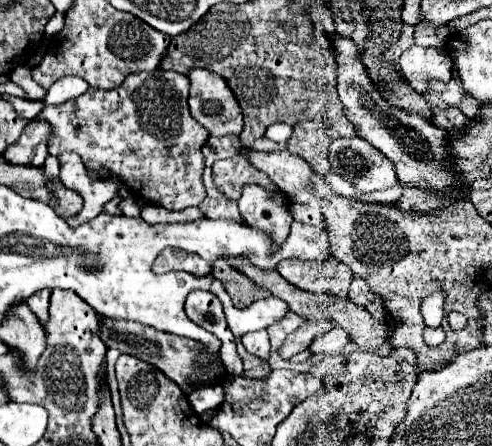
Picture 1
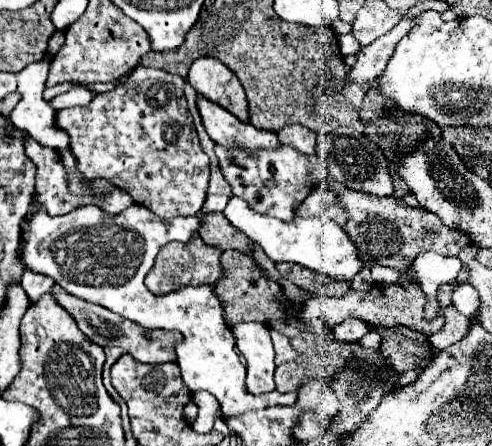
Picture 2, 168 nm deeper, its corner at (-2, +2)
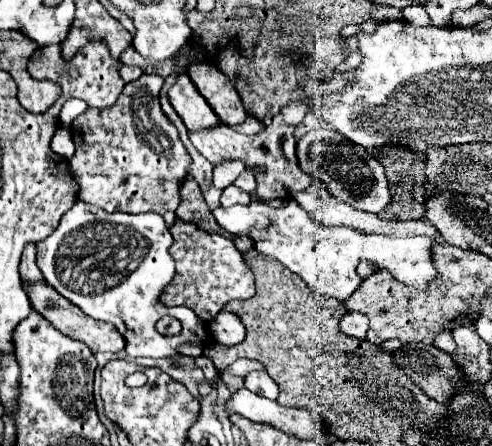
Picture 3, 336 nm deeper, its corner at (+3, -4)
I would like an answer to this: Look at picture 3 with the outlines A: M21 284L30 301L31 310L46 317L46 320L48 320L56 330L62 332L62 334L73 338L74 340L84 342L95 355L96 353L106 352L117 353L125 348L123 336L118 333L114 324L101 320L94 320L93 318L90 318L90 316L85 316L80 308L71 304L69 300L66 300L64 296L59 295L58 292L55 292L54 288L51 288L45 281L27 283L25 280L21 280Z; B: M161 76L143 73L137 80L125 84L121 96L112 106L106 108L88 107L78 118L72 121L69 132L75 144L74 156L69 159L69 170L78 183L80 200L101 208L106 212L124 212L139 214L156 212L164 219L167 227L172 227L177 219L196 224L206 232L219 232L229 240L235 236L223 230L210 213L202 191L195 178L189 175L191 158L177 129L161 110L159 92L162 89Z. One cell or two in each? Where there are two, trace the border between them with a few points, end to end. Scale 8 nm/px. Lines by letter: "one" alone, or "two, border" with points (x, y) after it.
A: one
B: two, border (189, 175), (180, 186), (180, 202), (175, 211), (177, 218)

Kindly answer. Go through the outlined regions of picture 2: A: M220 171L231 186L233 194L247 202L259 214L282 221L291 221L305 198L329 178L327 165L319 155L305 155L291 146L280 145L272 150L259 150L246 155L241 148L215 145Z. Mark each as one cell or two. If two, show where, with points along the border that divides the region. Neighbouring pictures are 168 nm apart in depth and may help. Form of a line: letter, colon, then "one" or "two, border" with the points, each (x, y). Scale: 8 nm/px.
A: one

